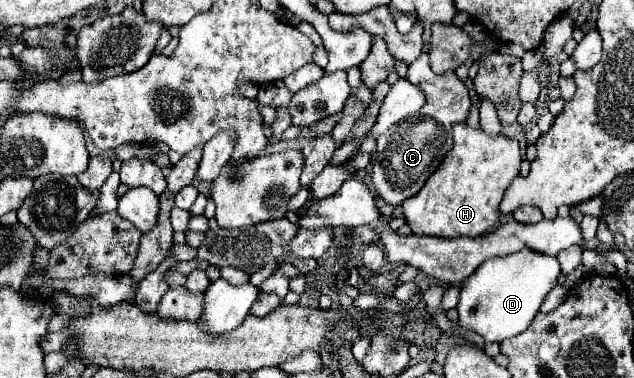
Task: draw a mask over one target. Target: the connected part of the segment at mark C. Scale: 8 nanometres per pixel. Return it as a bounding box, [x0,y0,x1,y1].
[371,53,471,205]

